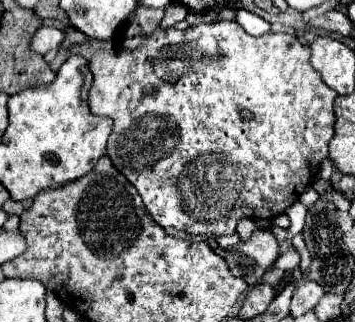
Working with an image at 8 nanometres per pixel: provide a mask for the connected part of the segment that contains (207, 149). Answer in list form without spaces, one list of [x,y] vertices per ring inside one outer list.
[[[217,21],[217,23],[209,23],[209,25],[203,23],[203,25],[189,27],[189,29],[185,29],[185,31],[179,31],[179,29],[173,29],[173,27],[171,27],[171,29],[165,29],[165,31],[163,31],[163,29],[157,29],[157,33],[153,33],[153,37],[149,37],[149,41],[145,41],[145,45],[141,45],[141,49],[135,49],[135,51],[129,51],[129,49],[97,51],[97,53],[93,55],[93,59],[89,61],[89,65],[91,65],[91,73],[93,73],[95,79],[93,79],[93,87],[91,87],[91,91],[89,91],[89,107],[91,107],[91,111],[93,111],[95,115],[105,115],[105,117],[111,117],[111,119],[113,119],[113,131],[111,131],[111,135],[109,135],[107,155],[109,155],[111,163],[117,167],[117,171],[123,173],[123,175],[137,187],[137,191],[139,191],[139,195],[141,195],[141,199],[143,199],[143,203],[145,203],[149,215],[157,221],[157,225],[161,225],[161,227],[173,227],[173,229],[185,231],[185,233],[189,233],[189,235],[203,235],[203,237],[209,237],[209,239],[217,239],[217,237],[221,237],[221,235],[233,235],[233,233],[235,233],[235,227],[237,227],[237,221],[243,219],[243,217],[249,217],[249,219],[275,219],[277,215],[285,213],[287,207],[291,207],[291,205],[299,199],[299,195],[315,181],[315,175],[317,175],[317,171],[319,171],[319,165],[321,165],[321,161],[327,157],[327,143],[329,143],[329,139],[333,137],[333,123],[335,123],[333,101],[335,101],[335,97],[337,97],[337,91],[329,89],[329,87],[323,83],[321,75],[313,69],[309,57],[311,57],[311,49],[309,49],[307,45],[301,45],[301,41],[299,41],[295,35],[269,31],[269,33],[265,33],[265,35],[261,35],[261,37],[253,37],[253,35],[249,35],[237,21]]]

